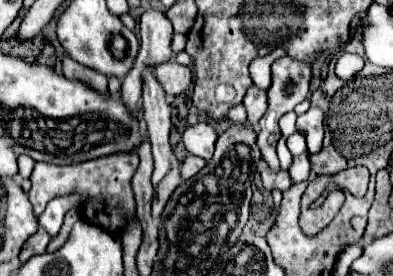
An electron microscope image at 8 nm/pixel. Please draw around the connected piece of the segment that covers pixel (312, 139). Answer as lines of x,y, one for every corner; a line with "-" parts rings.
310,108
306,114
298,116
298,128
302,128
306,142
308,142
308,152
314,154
322,148
322,138
324,138
324,116
320,108

